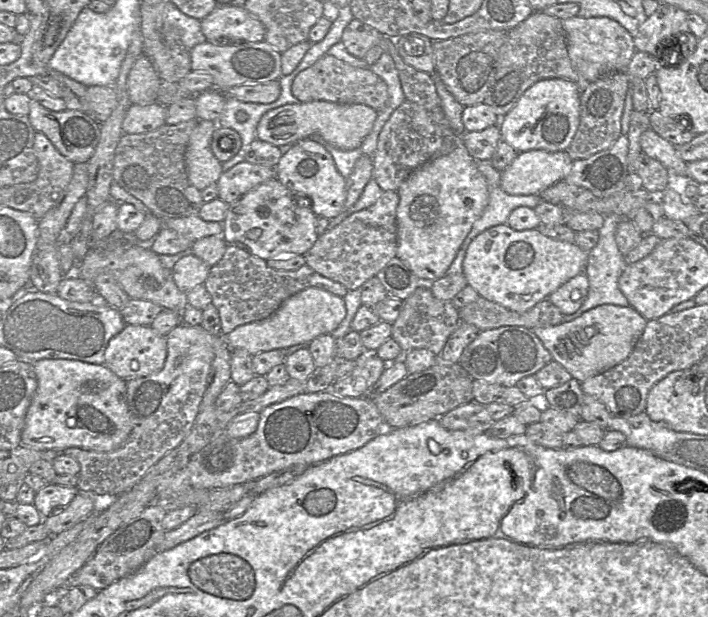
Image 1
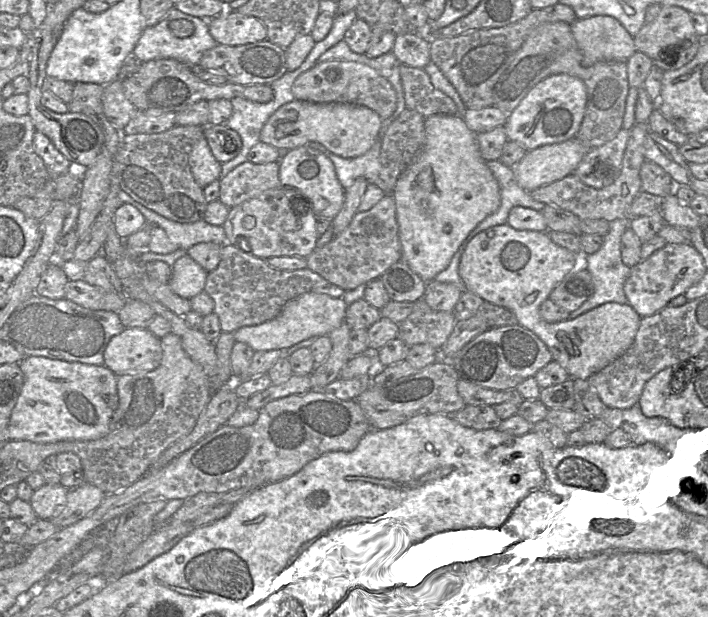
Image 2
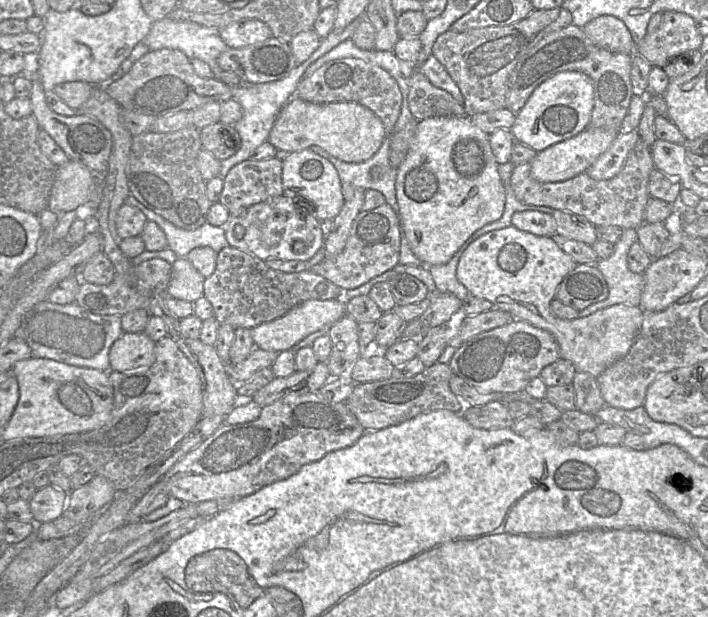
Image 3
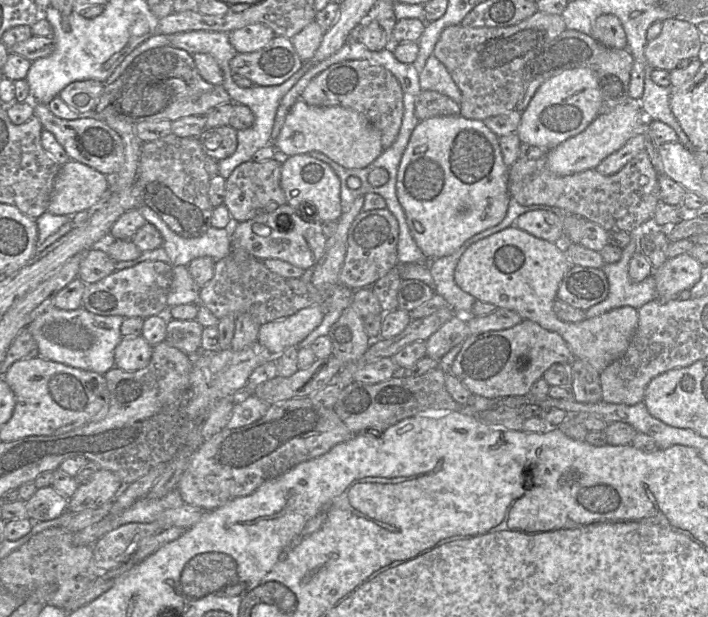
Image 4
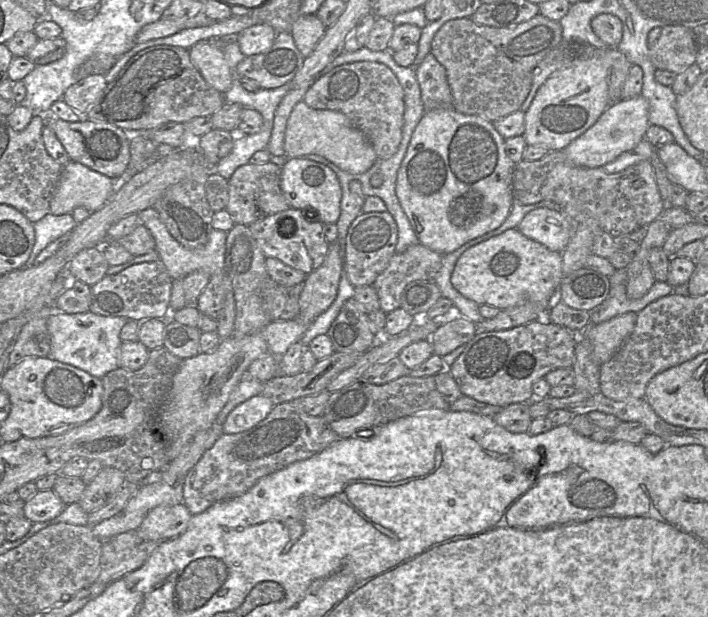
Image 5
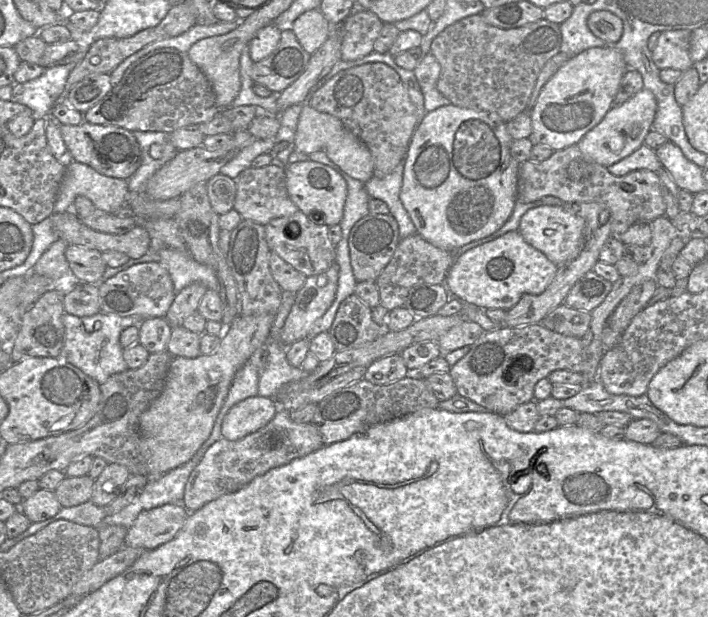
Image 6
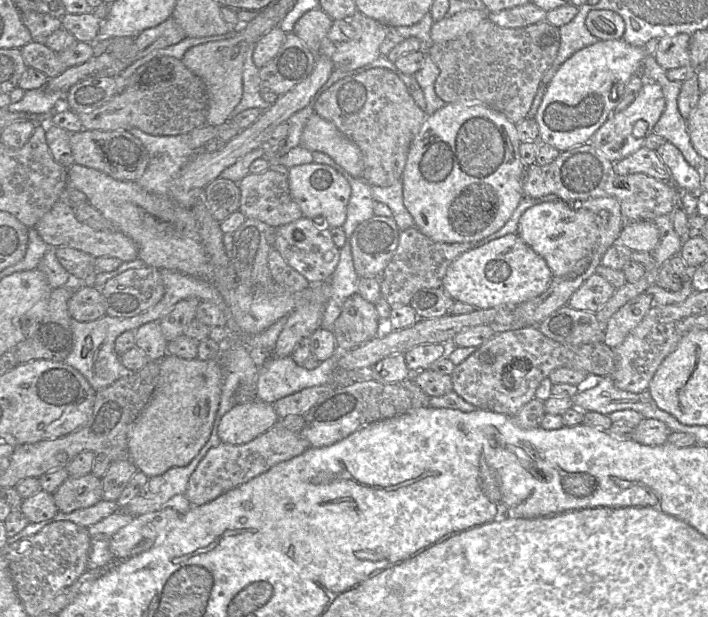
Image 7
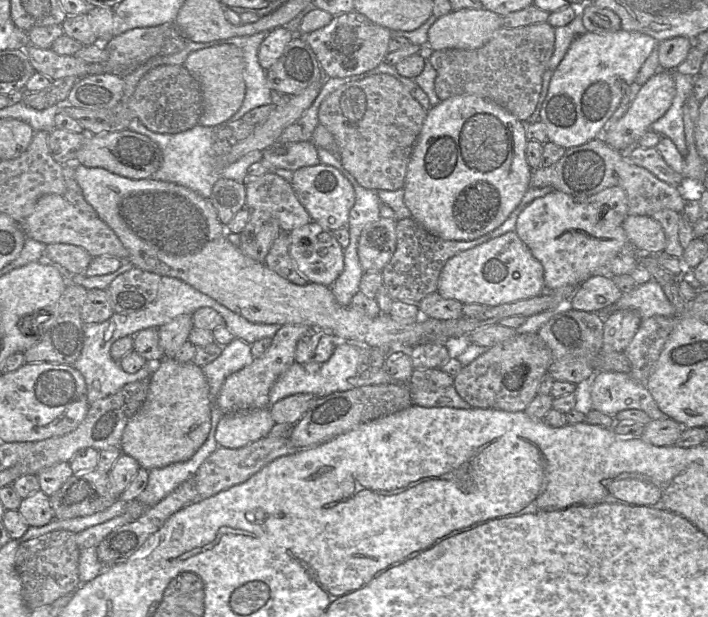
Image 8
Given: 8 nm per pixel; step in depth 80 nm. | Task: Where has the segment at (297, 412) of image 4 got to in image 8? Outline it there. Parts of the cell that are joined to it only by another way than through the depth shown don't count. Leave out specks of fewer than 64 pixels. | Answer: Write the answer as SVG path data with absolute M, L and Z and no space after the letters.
M265 436L241 448L218 448L200 465L194 475L198 499L206 499L217 493L241 484L273 460L294 454L299 449L288 437Z

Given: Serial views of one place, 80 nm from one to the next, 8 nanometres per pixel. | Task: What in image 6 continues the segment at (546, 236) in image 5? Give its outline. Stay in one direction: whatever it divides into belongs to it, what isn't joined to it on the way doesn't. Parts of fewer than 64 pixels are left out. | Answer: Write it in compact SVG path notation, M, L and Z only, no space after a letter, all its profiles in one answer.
M539 206L522 216L518 231L528 244L542 252L556 266L560 266L580 247L584 228L584 220L563 206Z

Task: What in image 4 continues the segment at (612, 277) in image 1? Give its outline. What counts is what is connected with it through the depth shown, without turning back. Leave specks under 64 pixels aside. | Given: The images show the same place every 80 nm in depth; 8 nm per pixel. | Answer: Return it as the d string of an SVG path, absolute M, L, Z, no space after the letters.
M631 231L629 234L631 240L622 249L621 258L615 263L605 263L601 268L608 279L608 296L586 310L586 318L596 317L623 306L638 310L657 298L656 282L652 275L638 283L634 283L629 277L630 260L640 250L640 232Z

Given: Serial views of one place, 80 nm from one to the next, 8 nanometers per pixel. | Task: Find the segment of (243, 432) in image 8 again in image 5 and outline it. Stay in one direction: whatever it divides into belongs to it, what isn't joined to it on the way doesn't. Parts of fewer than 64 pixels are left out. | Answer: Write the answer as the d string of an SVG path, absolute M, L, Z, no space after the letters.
M259 394L236 406L223 423L223 434L237 434L251 429L264 420L274 407L266 396Z

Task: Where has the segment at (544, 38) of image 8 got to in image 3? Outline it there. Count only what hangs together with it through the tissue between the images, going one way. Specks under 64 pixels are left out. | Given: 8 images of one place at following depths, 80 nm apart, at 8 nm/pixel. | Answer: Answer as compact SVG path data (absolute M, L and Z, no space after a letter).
M563 7L533 10L527 17L507 26L489 26L475 28L464 32L448 30L436 39L432 47L432 55L445 67L448 74L459 87L464 97L465 115L506 109L506 92L508 78L522 56L541 38L550 32L557 31L572 24L571 13Z

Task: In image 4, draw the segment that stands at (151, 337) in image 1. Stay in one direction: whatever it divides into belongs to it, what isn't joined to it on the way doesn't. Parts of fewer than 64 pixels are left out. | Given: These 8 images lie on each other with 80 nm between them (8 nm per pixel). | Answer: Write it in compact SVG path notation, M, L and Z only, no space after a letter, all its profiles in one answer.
M140 335L122 337L114 350L115 367L123 371L145 368L151 359L152 346Z

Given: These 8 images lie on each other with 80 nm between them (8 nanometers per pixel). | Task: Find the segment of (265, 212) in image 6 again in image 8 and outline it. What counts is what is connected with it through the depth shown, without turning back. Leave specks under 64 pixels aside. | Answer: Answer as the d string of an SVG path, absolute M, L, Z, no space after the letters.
M266 172L254 180L245 181L245 208L272 214L282 232L289 233L312 221L298 201L290 183L273 172Z

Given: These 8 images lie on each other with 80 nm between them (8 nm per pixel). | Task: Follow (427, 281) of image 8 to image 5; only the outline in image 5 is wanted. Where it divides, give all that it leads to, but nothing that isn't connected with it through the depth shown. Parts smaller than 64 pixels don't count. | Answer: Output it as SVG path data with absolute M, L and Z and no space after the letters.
M421 243L410 246L403 253L395 253L387 268L376 278L373 283L379 302L380 309L390 313L401 307L401 295L405 287L414 281L434 281L442 267L443 255L431 250Z

